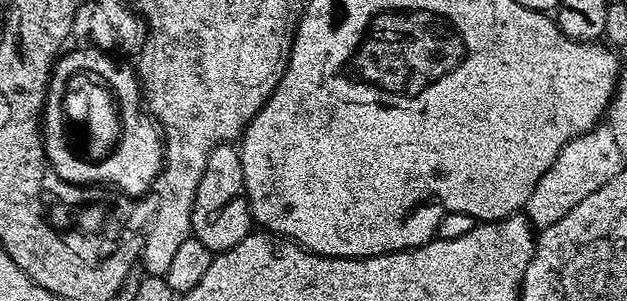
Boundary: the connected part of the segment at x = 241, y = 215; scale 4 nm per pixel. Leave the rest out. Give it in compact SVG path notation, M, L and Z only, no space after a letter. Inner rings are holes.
M232 143L219 144L215 150L211 150L207 158L199 190L195 190L191 226L192 239L203 242L203 246L207 246L207 250L214 254L239 246L239 242L243 242L243 238L247 238L249 233L254 231L255 221L245 189L241 153Z

